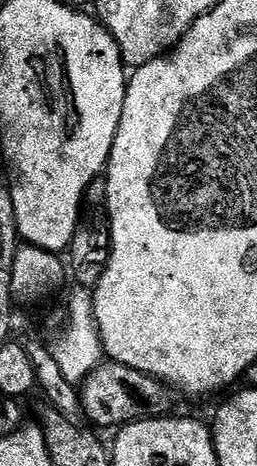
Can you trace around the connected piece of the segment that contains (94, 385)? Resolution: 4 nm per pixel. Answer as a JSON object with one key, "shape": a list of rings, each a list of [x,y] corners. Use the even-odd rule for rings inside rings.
{"shape":[[[106,360],[92,370],[79,385],[82,411],[95,424],[109,429],[112,425],[124,427],[132,421],[143,421],[172,414],[175,393],[158,377],[135,371],[135,367],[121,365],[118,361]]]}

